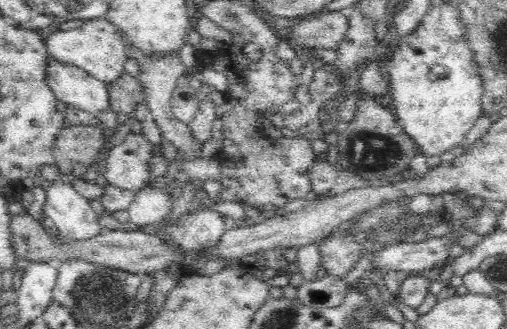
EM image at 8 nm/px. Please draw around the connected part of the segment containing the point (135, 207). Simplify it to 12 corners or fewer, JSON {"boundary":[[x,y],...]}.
{"boundary":[[163,190],[137,191],[126,211],[151,230],[170,214]]}

